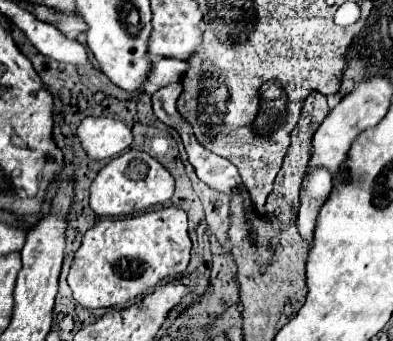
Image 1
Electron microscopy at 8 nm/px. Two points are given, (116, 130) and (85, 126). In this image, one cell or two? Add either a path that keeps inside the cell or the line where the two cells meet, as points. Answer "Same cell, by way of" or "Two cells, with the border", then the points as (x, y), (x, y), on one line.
Same cell, by way of (103, 122), (88, 128)

